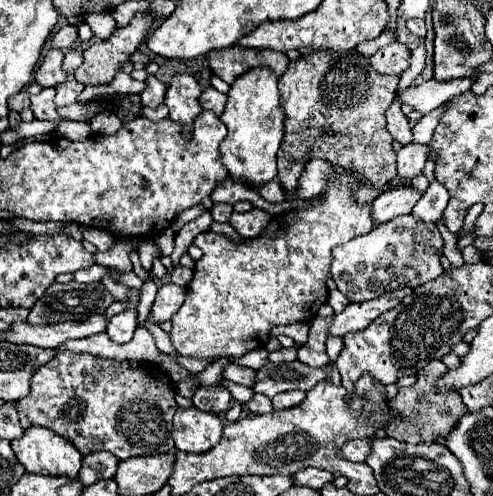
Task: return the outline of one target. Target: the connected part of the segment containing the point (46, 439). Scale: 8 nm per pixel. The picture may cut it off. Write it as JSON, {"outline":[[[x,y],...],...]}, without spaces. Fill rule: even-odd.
{"outline":[[[39,425],[25,429],[23,437],[13,439],[11,449],[29,473],[77,477],[81,469],[81,453],[73,443]]]}

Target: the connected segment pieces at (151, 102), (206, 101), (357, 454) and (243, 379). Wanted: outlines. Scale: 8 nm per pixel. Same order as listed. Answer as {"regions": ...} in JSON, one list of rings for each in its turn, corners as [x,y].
{"regions":[[[[149,75],[145,79],[145,89],[141,93],[141,103],[145,107],[155,109],[155,107],[159,107],[163,103],[163,99],[165,99],[165,85],[157,77]]],[[[213,87],[203,89],[203,93],[201,93],[201,97],[199,97],[201,107],[213,111],[215,115],[221,115],[221,113],[223,113],[223,109],[225,109],[225,101],[227,101],[227,95],[219,93],[219,91],[213,89]]],[[[355,439],[355,441],[347,441],[347,443],[341,447],[341,457],[347,459],[347,461],[363,463],[369,451],[371,451],[369,439]]],[[[229,363],[225,365],[223,369],[223,377],[233,381],[233,383],[239,383],[239,385],[253,385],[253,379],[255,379],[255,371],[249,369],[249,367],[241,367],[241,365],[235,365],[235,363]]]]}

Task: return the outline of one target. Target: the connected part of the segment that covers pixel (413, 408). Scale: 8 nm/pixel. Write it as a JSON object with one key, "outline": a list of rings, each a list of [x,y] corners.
{"outline":[[[435,359],[417,373],[417,383],[413,387],[399,389],[399,393],[389,401],[389,409],[395,419],[385,425],[387,437],[403,443],[435,443],[445,439],[447,433],[453,431],[457,417],[461,417],[461,413],[467,413],[467,407],[461,403],[459,393],[437,393],[437,377],[445,373],[445,363]]]}

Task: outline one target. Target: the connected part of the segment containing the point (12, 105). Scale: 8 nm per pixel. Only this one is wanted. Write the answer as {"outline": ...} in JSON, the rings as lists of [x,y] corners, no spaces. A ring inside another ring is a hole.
{"outline":[[[21,89],[19,95],[15,93],[15,95],[9,99],[9,109],[11,109],[11,111],[21,111],[21,109],[25,109],[25,107],[29,107],[29,93],[27,93],[27,89]]]}

